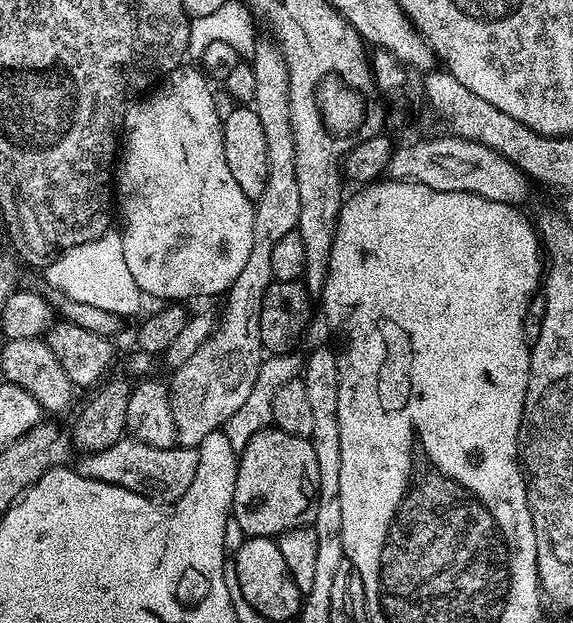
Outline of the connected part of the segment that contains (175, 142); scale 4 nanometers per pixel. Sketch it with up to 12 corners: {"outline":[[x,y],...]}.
{"outline":[[199,68],[122,118],[126,267],[164,303],[227,293],[254,201]]}

